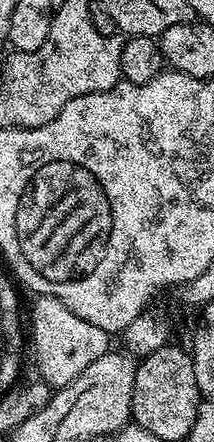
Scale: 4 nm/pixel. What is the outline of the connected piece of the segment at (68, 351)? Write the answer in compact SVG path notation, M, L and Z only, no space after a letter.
M38 296L33 310L27 313L27 333L31 338L31 357L37 360L40 380L46 386L60 387L69 385L95 359L110 352L110 334L105 333L95 323L87 323L87 319L79 319L75 311L68 309L65 304L54 297Z

